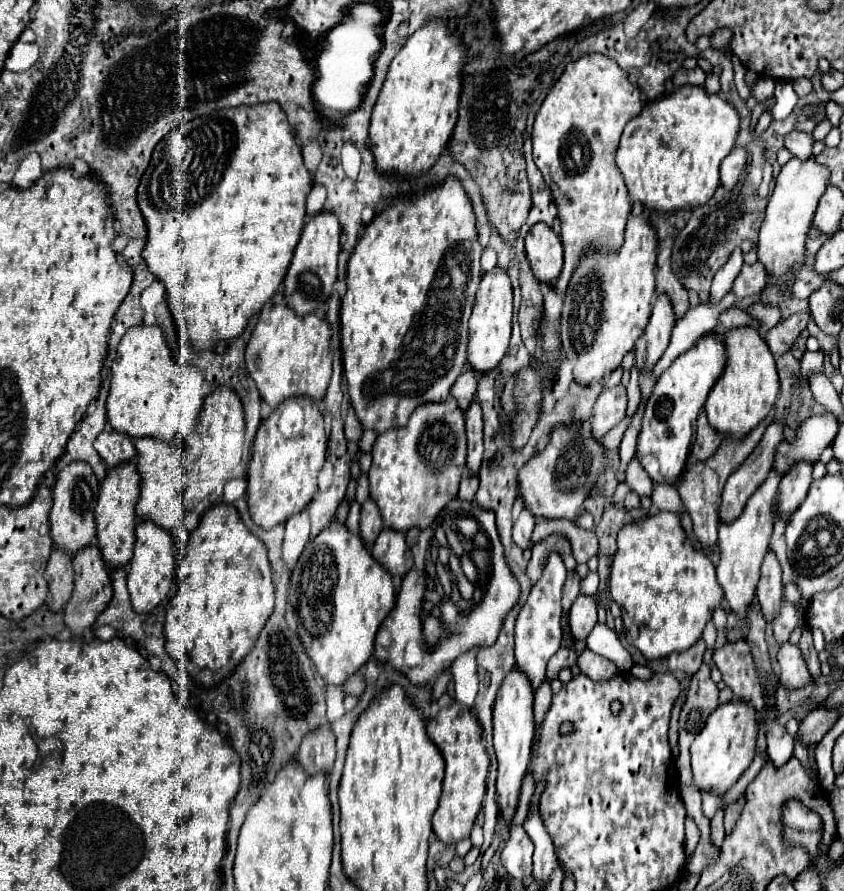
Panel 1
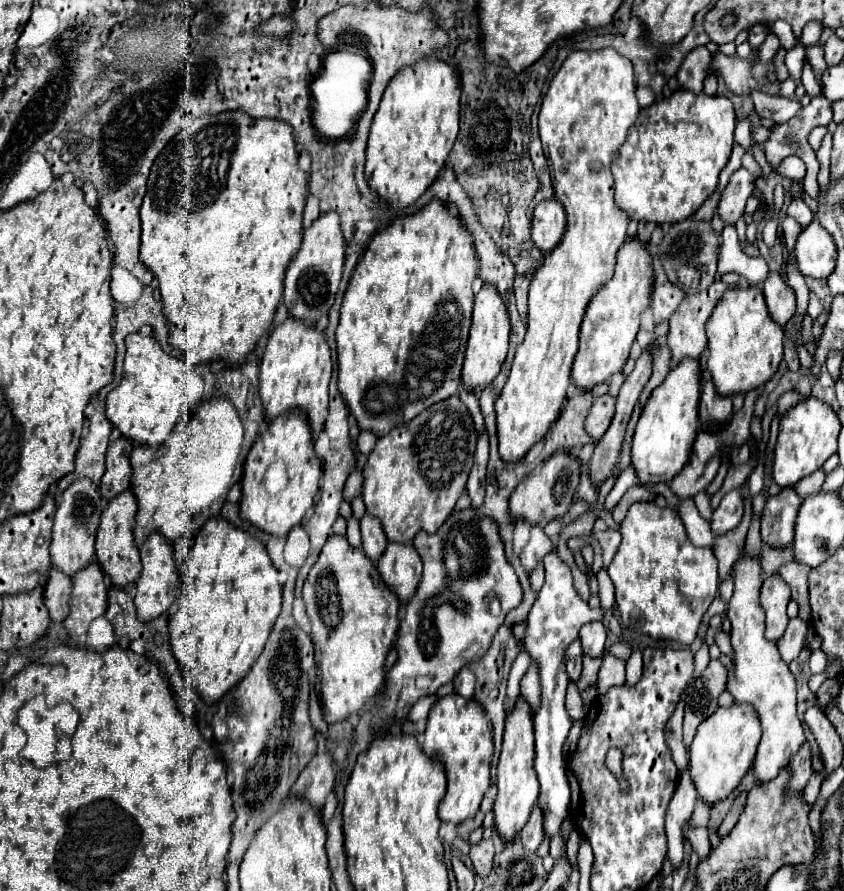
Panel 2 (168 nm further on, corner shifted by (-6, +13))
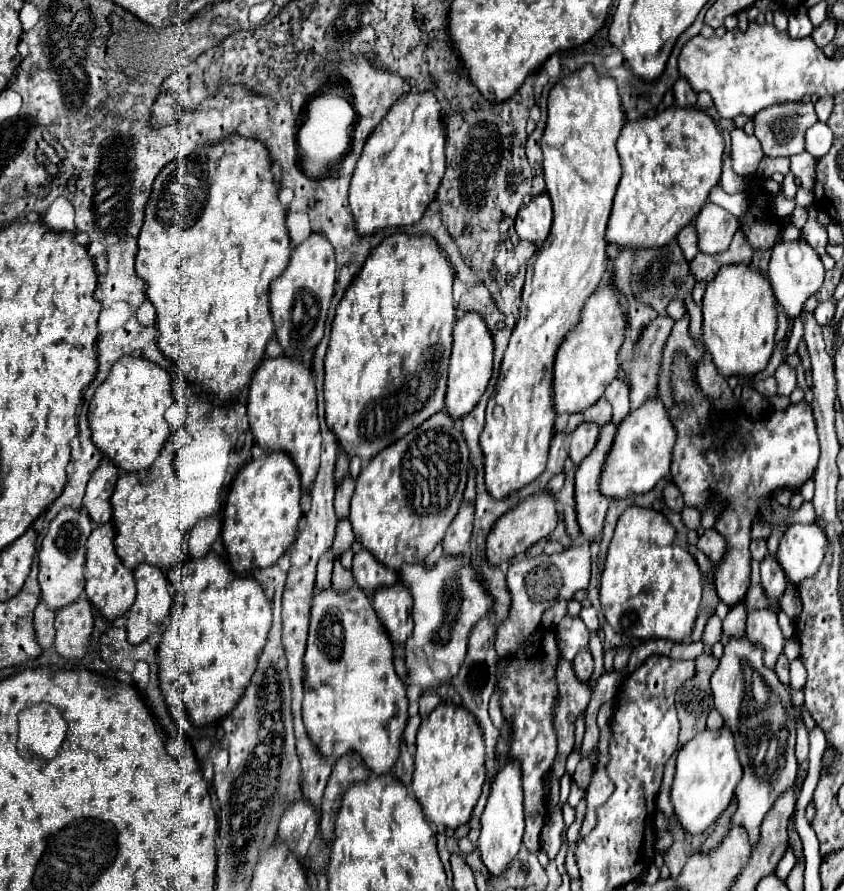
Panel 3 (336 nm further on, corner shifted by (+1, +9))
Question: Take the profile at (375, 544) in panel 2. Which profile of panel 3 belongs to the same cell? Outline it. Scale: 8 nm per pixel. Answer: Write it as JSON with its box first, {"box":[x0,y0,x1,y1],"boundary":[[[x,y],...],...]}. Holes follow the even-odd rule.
{"box":[353,550,399,596],"boundary":[[[363,550],[353,558],[353,576],[357,586],[363,592],[369,592],[367,596],[373,596],[373,592],[377,592],[379,588],[389,588],[399,580],[397,572],[381,568],[381,564],[377,564],[377,560],[373,560],[373,556]]]}

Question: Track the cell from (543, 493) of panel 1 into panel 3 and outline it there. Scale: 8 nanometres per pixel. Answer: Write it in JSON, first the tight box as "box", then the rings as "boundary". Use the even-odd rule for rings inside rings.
{"box":[485,494,557,566],"boundary":[[[535,494],[523,500],[517,508],[501,516],[501,520],[497,520],[497,524],[489,532],[487,552],[485,552],[487,562],[491,566],[499,566],[503,560],[513,560],[515,556],[525,554],[533,544],[547,538],[555,530],[555,526],[557,526],[557,510],[555,510],[555,500],[551,494]]]}

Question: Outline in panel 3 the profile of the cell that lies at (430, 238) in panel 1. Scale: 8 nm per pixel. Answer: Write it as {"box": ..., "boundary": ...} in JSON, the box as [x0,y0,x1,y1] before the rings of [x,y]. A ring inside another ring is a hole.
{"box":[325,234,455,462],"boundary":[[[393,234],[365,260],[339,302],[325,356],[325,420],[349,458],[359,456],[363,462],[369,462],[377,452],[395,444],[445,408],[451,334],[455,326],[453,282],[453,268],[431,236]]]}

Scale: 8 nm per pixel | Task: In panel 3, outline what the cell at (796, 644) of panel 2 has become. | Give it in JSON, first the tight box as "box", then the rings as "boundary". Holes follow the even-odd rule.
{"box":[775,654,789,686],"boundary":[[[781,654],[779,662],[777,662],[777,668],[775,668],[775,674],[779,676],[779,680],[787,686],[789,684],[789,660]]]}

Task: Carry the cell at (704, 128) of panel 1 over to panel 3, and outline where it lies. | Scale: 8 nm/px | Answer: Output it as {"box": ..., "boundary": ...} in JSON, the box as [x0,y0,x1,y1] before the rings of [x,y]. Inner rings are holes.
{"box":[605,106,723,248],"boundary":[[[671,106],[655,118],[633,122],[627,120],[617,140],[617,150],[623,166],[623,176],[617,186],[613,210],[605,232],[605,240],[609,240],[607,244],[631,248],[661,248],[669,244],[681,232],[681,228],[693,222],[693,218],[707,202],[711,188],[721,178],[723,136],[717,132],[711,116],[697,108]]]}

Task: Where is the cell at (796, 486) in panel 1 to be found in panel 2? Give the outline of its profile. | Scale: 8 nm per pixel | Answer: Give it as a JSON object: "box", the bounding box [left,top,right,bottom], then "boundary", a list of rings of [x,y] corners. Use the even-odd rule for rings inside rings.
{"box":[762,486,802,544],"boundary":[[[784,486],[776,496],[768,496],[762,512],[762,540],[766,544],[792,544],[800,504],[802,500],[796,492],[796,486]]]}

